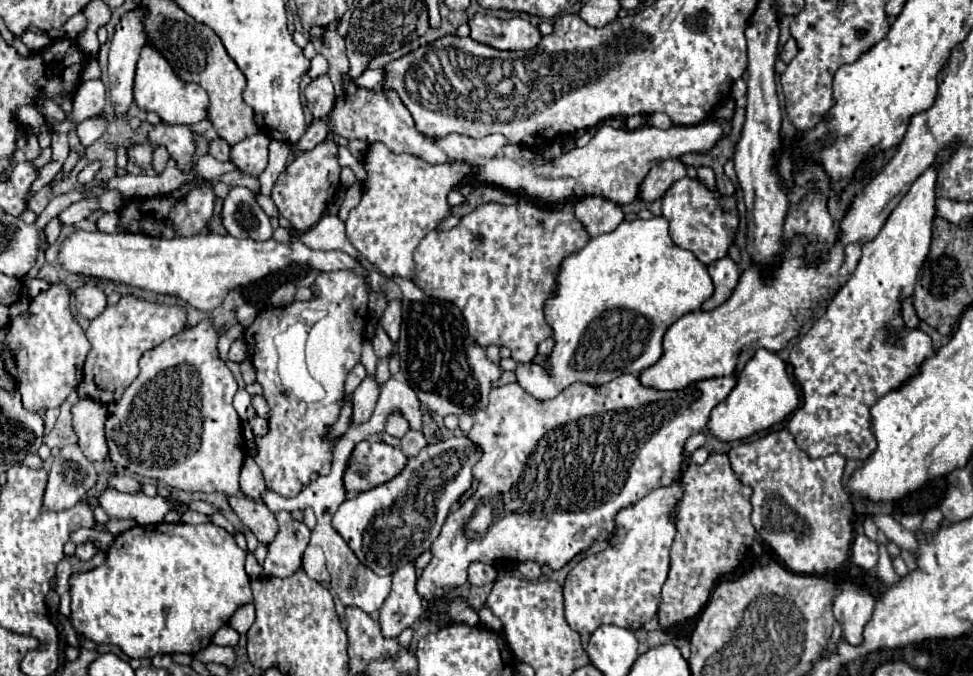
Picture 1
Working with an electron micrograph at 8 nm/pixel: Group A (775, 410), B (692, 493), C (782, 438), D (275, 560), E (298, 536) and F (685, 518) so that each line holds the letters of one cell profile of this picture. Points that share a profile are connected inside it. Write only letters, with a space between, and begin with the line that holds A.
A
B F
C
D E

